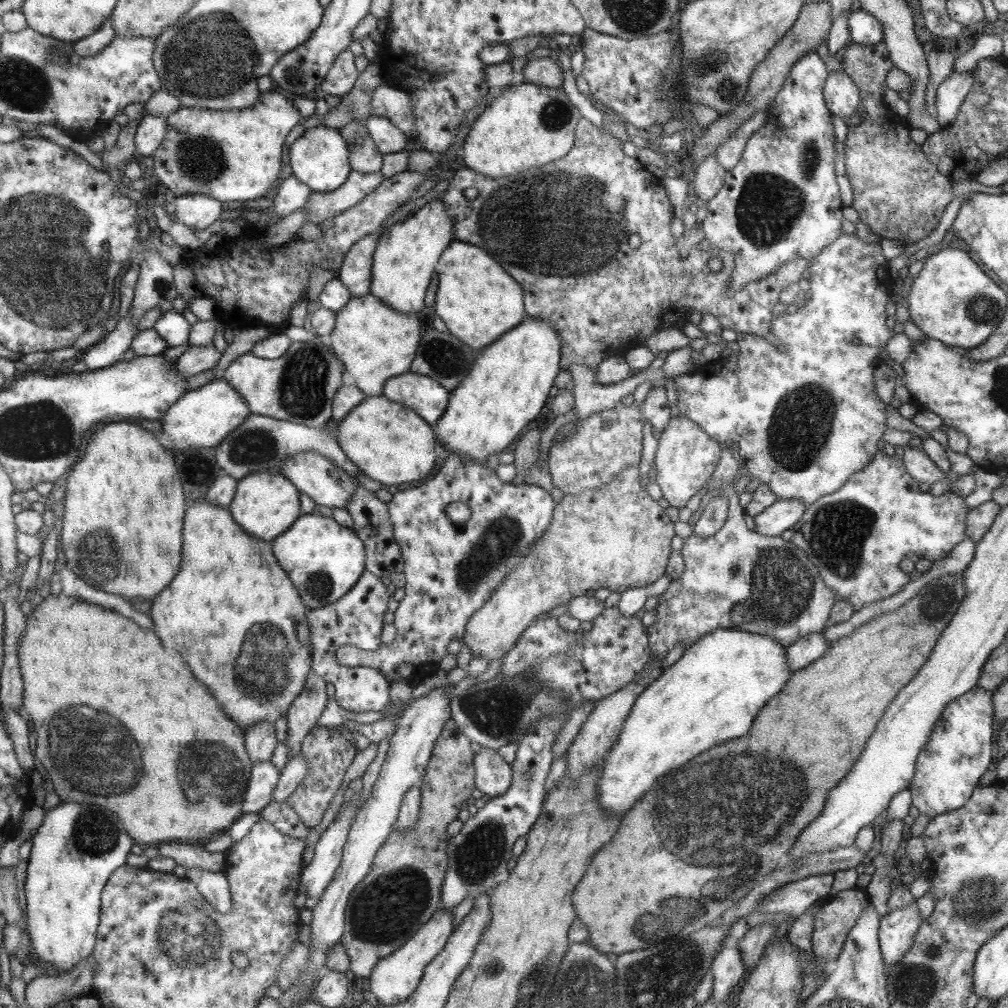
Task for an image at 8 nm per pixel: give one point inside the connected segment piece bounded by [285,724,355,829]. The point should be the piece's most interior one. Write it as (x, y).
(327, 754)

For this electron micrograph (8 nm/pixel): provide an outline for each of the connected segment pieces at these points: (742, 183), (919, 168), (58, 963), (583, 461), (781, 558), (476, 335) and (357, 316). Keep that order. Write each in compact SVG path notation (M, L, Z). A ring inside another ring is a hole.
M820 51L807 52L795 64L792 64L792 69L788 77L784 80L784 86L780 92L773 99L773 102L767 107L765 112L767 118L763 126L756 130L744 152L741 154L739 162L730 171L726 171L726 178L723 186L717 191L717 194L706 202L706 210L704 219L701 221L701 230L704 232L705 241L709 241L711 247L728 252L732 254L732 263L734 264L733 272L731 274L732 283L729 284L730 292L741 291L745 284L752 283L754 280L764 279L766 276L772 275L777 267L788 263L790 260L802 258L803 260L813 260L825 247L828 247L838 236L839 228L841 228L841 202L839 202L839 190L835 184L835 176L833 176L833 158L835 158L835 150L833 150L833 134L831 134L831 116L825 108L826 101L824 100L824 84L828 79L827 65L821 60L819 56Z
M882 41L867 45L852 43L838 56L843 73L860 89L860 106L865 111L859 124L847 127L842 143L845 176L852 192L850 207L857 212L858 221L881 239L895 240L899 236L899 241L906 243L921 240L935 228L943 208L951 202L949 180L911 142L908 133L911 126L905 118L897 118L881 102L885 80L894 68L886 45Z
M87 800L81 804L69 801L61 802L47 811L33 837L25 883L28 933L37 961L53 963L59 973L71 973L79 963L93 958L100 930L102 892L113 873L127 864L134 843L122 818L105 805L97 805Z
M663 386L650 389L641 403L625 406L619 402L612 408L593 412L575 421L573 430L548 449L545 467L552 487L559 488L563 495L575 496L584 491L601 489L626 466L636 466L641 456L643 420L660 432L666 427L669 404L665 400Z
M731 486L721 487L719 489L713 489L713 494L716 491L716 496L728 498L728 517L725 520L724 526L714 536L701 537L691 534L683 541L681 547L680 556L684 563L684 571L680 578L671 579L666 590L658 595L657 606L655 611L655 622L650 626L647 626L648 632L648 644L652 649L654 657L658 659L665 658L668 650L670 650L679 641L683 641L685 648L697 640L701 639L703 635L708 635L709 632L721 630L739 630L739 632L749 632L752 634L761 634L761 636L769 636L769 638L776 640L779 644L785 647L789 646L795 639L803 638L803 636L809 636L817 634L817 632L823 632L826 628L827 617L831 612L833 603L839 598L836 597L835 591L829 588L824 580L821 580L819 570L816 569L815 563L811 561L811 558L803 552L803 550L797 548L797 546L790 544L789 541L783 540L781 537L761 536L751 530L747 530L743 526L743 510L739 508L739 500L737 496L733 494L733 488Z
M453 240L449 248L445 248L443 262L437 264L437 296L433 300L433 312L445 322L447 330L465 342L469 348L485 348L499 339L503 332L511 331L513 326L521 323L523 303L521 288L507 276L483 250L471 244L463 244ZM453 274L461 276L461 282L451 282Z
M371 294L353 296L348 303L335 313L334 327L327 339L329 347L335 353L344 371L353 378L353 384L365 396L382 395L384 384L394 376L411 371L412 360L416 358L416 348L419 346L419 319L417 314L401 314L389 308L379 297Z

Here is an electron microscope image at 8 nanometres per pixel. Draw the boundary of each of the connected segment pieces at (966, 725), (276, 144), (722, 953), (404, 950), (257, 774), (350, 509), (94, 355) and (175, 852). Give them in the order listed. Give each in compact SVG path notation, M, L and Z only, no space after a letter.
M973 687L967 694L958 696L945 708L916 759L915 778L909 783L911 805L920 814L933 817L961 809L978 786L981 774L987 772L991 762L994 710L991 691Z
M269 90L260 93L258 102L247 110L209 110L195 107L179 107L175 112L168 114L167 131L164 141L151 156L153 173L173 192L175 197L197 193L213 197L221 202L233 200L253 200L263 197L265 190L271 186L279 172L281 160L281 146L287 132L299 122L299 111L293 104L283 98L279 92Z
M735 944L720 948L711 962L712 994L710 999L715 1002L729 998L732 988L739 982L745 972L741 953Z
M441 905L432 918L407 943L381 959L376 967L372 969L372 975L368 978L367 986L378 1005L399 1004L407 1000L416 991L423 979L424 969L432 963L432 959L435 959L444 950L448 936L452 934L452 917L451 911L444 910Z
M268 761L252 764L251 776L246 786L242 804L243 815L258 812L269 804L279 773L275 769L275 765Z
M355 484L356 492L349 500L346 512L349 514L353 527L352 532L364 543L364 568L365 571L375 576L391 576L395 572L404 571L404 558L400 546L394 539L391 516L387 504L377 498L376 494Z
M132 314L117 322L116 327L81 354L81 360L89 370L99 370L123 360L122 356L131 348L137 329L132 325Z
M165 843L157 846L159 856L171 858L175 864L189 867L197 867L211 872L221 871L223 869L222 853L212 853L203 850L201 844L193 843Z

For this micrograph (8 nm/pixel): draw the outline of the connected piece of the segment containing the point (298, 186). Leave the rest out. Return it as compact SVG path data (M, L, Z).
M287 173L276 187L272 209L278 216L287 216L290 212L303 208L309 196L311 196L311 188Z

